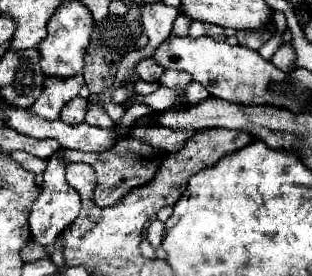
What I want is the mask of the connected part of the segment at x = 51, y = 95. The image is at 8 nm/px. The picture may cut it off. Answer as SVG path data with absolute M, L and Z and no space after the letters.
M82 75L74 77L46 77L44 91L36 99L36 103L28 109L30 115L54 121L60 115L60 109L74 97L78 97L80 89L84 85Z

